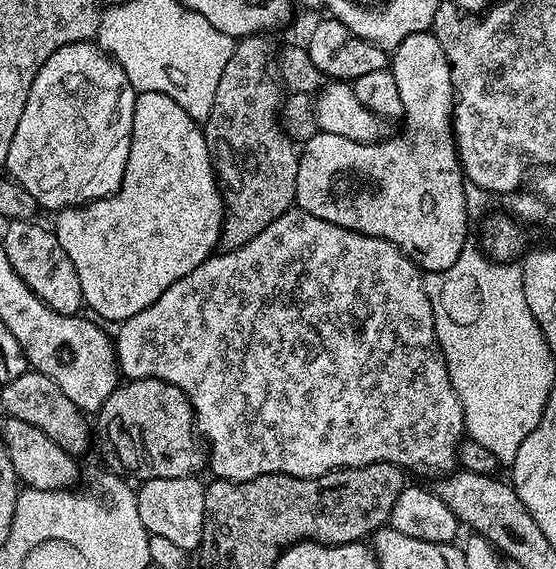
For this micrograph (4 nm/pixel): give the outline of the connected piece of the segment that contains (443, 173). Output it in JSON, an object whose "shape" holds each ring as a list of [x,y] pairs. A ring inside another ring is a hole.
{"shape":[[[427,31],[404,39],[404,43],[400,43],[397,49],[393,50],[388,61],[388,68],[390,74],[396,79],[396,88],[400,90],[400,103],[402,104],[404,122],[406,121],[402,134],[399,137],[392,138],[391,141],[383,139],[369,144],[354,142],[352,139],[341,138],[340,135],[321,131],[316,135],[312,135],[312,139],[305,141],[300,149],[298,174],[296,175],[296,205],[297,208],[308,211],[308,215],[316,215],[316,219],[324,219],[328,223],[351,229],[357,233],[363,233],[369,237],[384,239],[388,243],[395,245],[419,269],[426,273],[439,273],[448,267],[452,267],[452,263],[456,263],[464,249],[467,248],[468,241],[466,239],[468,237],[468,223],[470,223],[469,209],[467,201],[464,199],[464,187],[468,184],[468,181],[462,171],[462,162],[458,159],[458,146],[454,143],[454,127],[452,124],[454,84],[450,78],[450,65],[446,61],[444,51],[440,47],[438,40],[435,39],[433,32]]]}

